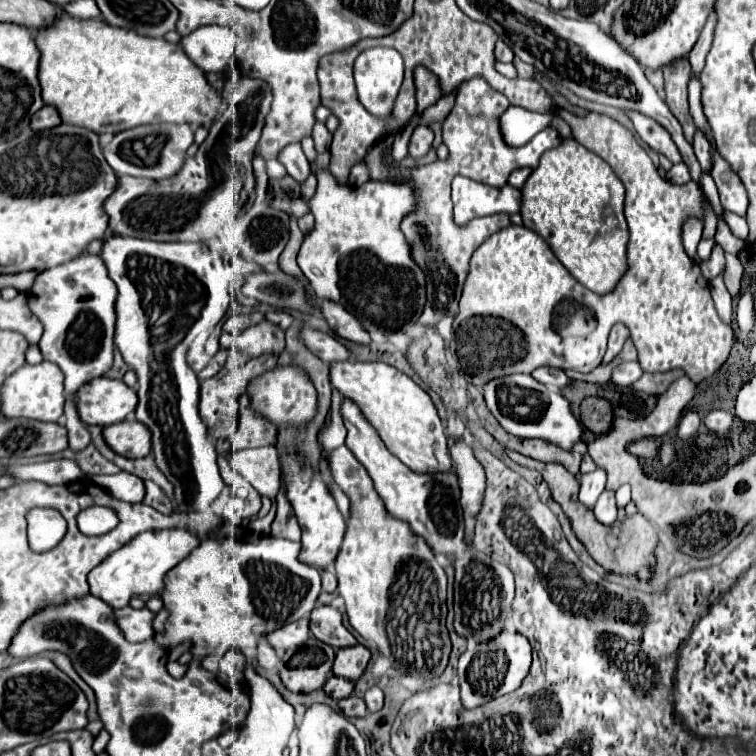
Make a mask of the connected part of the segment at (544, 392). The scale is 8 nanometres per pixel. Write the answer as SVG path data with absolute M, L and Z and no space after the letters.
M511 374L511 376L489 380L483 386L483 396L485 396L487 408L491 410L491 414L513 436L551 440L553 444L565 450L569 450L575 442L581 440L583 428L579 420L571 414L569 402L561 396L557 388L539 384L529 374Z

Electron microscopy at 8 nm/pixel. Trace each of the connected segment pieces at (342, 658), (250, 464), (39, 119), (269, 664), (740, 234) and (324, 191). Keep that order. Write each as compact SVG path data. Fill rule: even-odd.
M361 644L351 646L351 648L341 648L341 650L337 650L335 660L333 660L333 674L355 682L365 672L369 658L371 658L369 650Z
M255 448L241 450L229 456L231 468L239 472L261 496L275 498L279 492L279 456L275 448Z
M43 106L31 120L31 130L47 130L47 128L55 128L57 124L61 124L61 118L57 116L55 108Z
M263 638L257 644L257 664L265 670L273 670L277 666L277 652L273 652L273 648L269 648Z
M723 210L723 218L725 218L727 226L731 228L731 232L737 238L741 238L743 242L747 242L747 222L745 222L745 218L741 218L741 216L733 214L733 212L727 212L727 210Z
M327 170L317 172L317 180L319 180L317 190L315 190L315 194L307 200L309 208L311 208L311 212L313 212L313 216L315 216L315 226L313 226L313 230L305 236L305 240L303 240L303 244L301 244L301 250L299 250L299 254L297 254L297 264L299 264L301 272L305 274L305 278L311 282L311 288L315 290L317 300L319 300L319 302L331 300L331 302L341 304L349 314L353 314L353 316L361 322L361 326L363 326L367 332L373 332L373 330L379 330L379 328L381 328L381 330L387 330L387 332L407 332L407 328L411 328L411 326L419 320L419 316L421 316L421 312L423 312L423 306L425 306L425 272L423 272L423 270L417 266L417 262L411 258L411 246L409 246L409 242L405 240L405 236L403 236L403 232L401 232L401 226L399 226L401 220L403 220L405 216L409 216L409 212L413 212L413 208L417 208L417 198L415 198L413 188L403 186L403 184L379 182L379 180L369 180L369 182L365 182L363 186L357 186L357 188L353 188L353 186L339 186L337 182L333 182L333 178L329 176Z

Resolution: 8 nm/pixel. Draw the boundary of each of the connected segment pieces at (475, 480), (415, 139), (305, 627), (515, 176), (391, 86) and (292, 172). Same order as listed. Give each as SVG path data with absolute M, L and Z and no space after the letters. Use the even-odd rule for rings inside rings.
M467 442L451 444L451 458L455 464L455 472L461 484L461 506L465 514L465 532L467 540L473 536L473 524L477 516L477 508L481 508L481 496L485 490L485 472L477 458L473 456L473 450Z
M419 126L409 142L409 156L411 158L423 158L429 150L431 150L431 142L433 142L433 132L427 126Z
M301 618L297 622L285 624L283 628L265 634L265 638L275 650L297 648L297 644L305 644L305 640L309 640L309 620Z
M521 168L521 170L515 170L515 172L509 176L507 184L509 184L509 186L513 186L513 188L521 188L521 186L525 184L525 180L529 178L529 172L531 172L531 168Z
M367 48L355 60L356 90L367 112L371 112L371 108L393 108L401 82L403 58L391 48ZM377 92L381 92L381 98ZM383 92L389 94L383 96Z
M289 144L279 156L277 160L285 166L287 174L291 178L295 178L297 182L305 182L309 176L309 160L305 158L305 154L301 152L299 144Z

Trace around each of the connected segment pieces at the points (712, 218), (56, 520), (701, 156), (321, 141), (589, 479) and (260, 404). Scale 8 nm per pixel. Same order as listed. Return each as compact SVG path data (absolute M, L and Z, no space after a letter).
M705 206L705 230L703 230L703 238L713 238L715 230L717 230L717 214L713 210L713 206Z
M31 508L27 512L27 534L31 548L53 548L67 530L67 522L59 510Z
M697 132L695 134L693 148L695 148L695 156L697 156L699 164L701 164L701 172L709 174L711 172L711 152L709 152L709 142L703 136L703 132Z
M317 122L317 124L313 126L313 134L311 134L311 138L313 138L313 142L315 142L315 150L321 154L321 152L325 152L325 150L329 148L331 132L325 128L323 122Z
M597 468L595 472L591 474L585 474L585 476L579 476L579 482L581 482L581 490L579 490L579 502L593 510L597 498L601 496L601 492L605 490L605 472L601 472L601 468Z
M273 368L273 372L267 372L265 376L259 376L259 380L253 380L247 388L249 396L253 396L253 408L257 412L265 412L269 420L273 420L277 426L281 424L305 424L313 418L313 412L317 408L317 394L313 392L313 384L297 372L297 368Z

